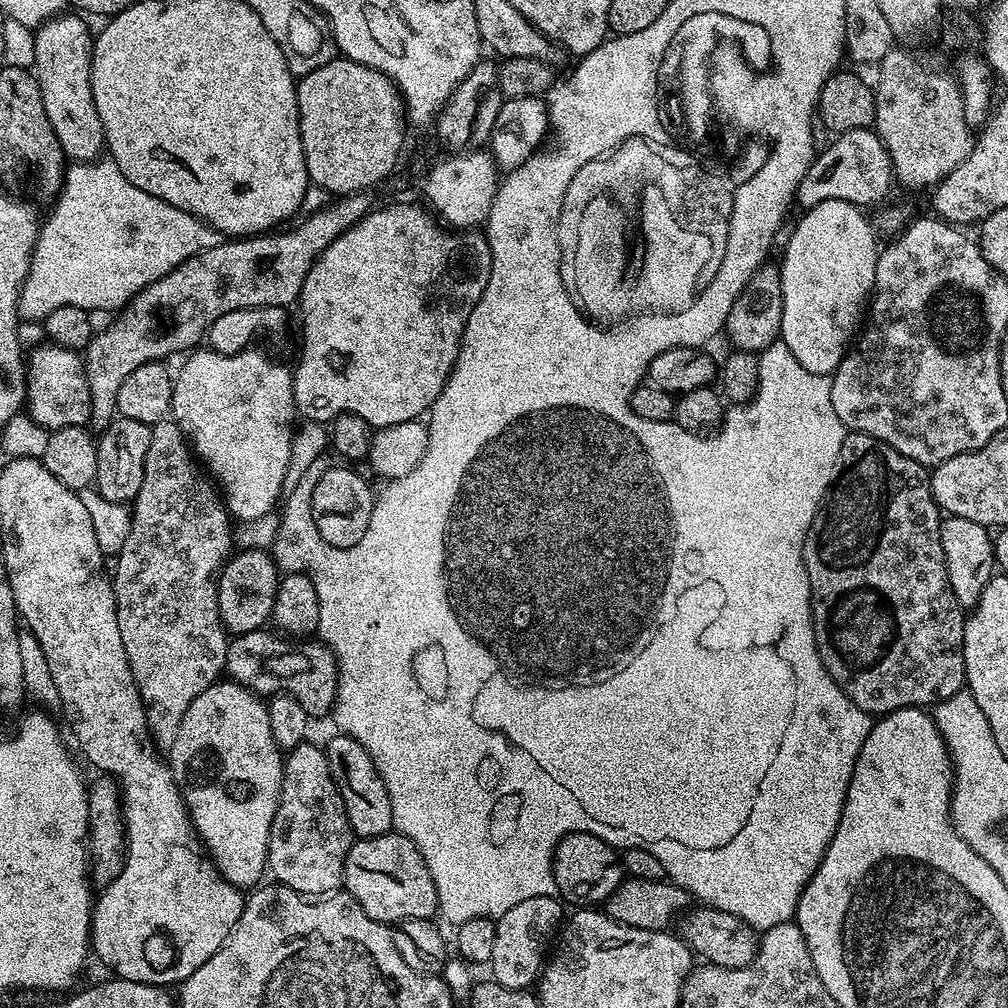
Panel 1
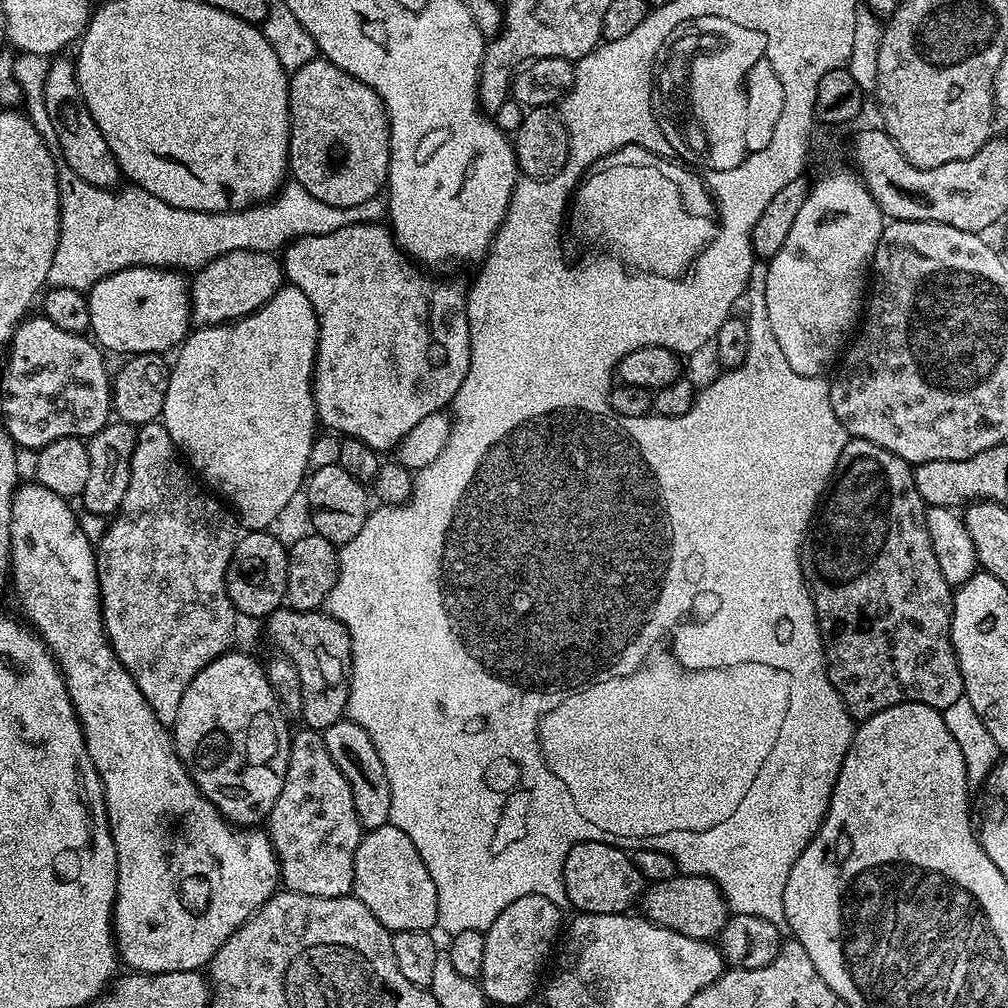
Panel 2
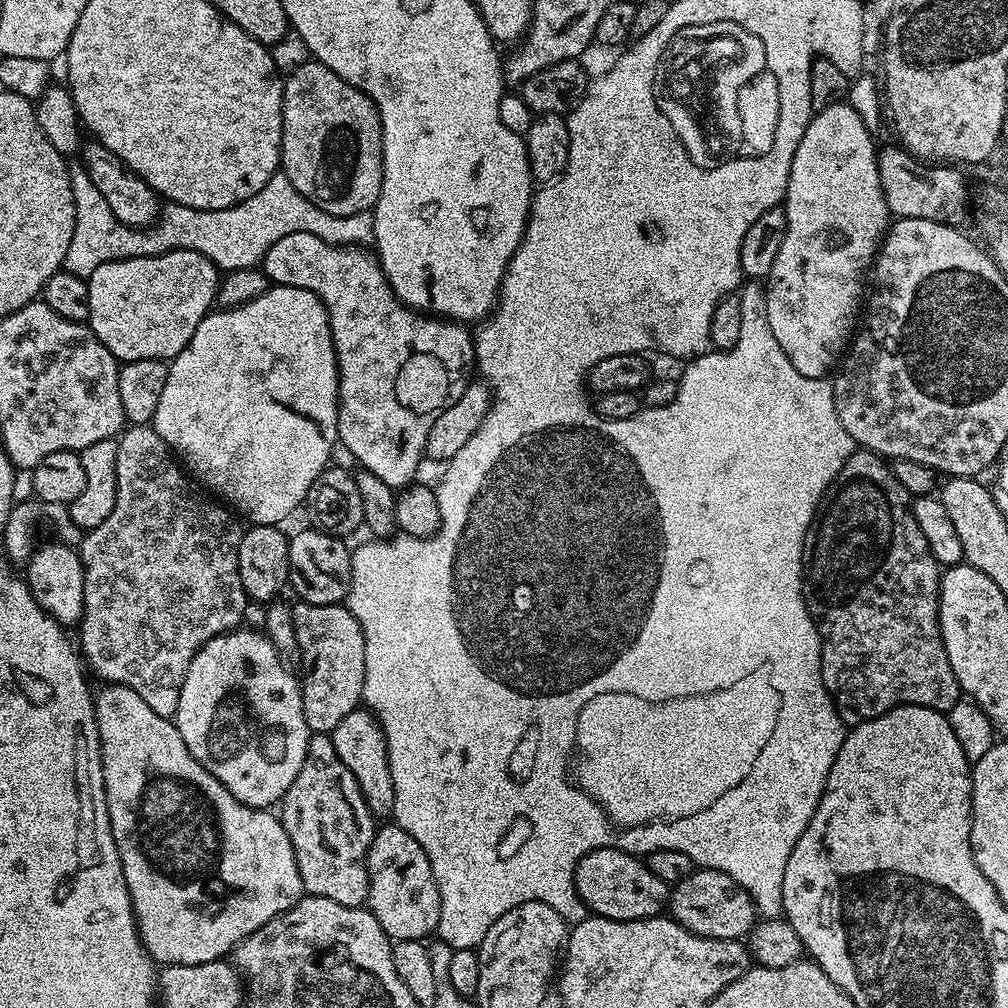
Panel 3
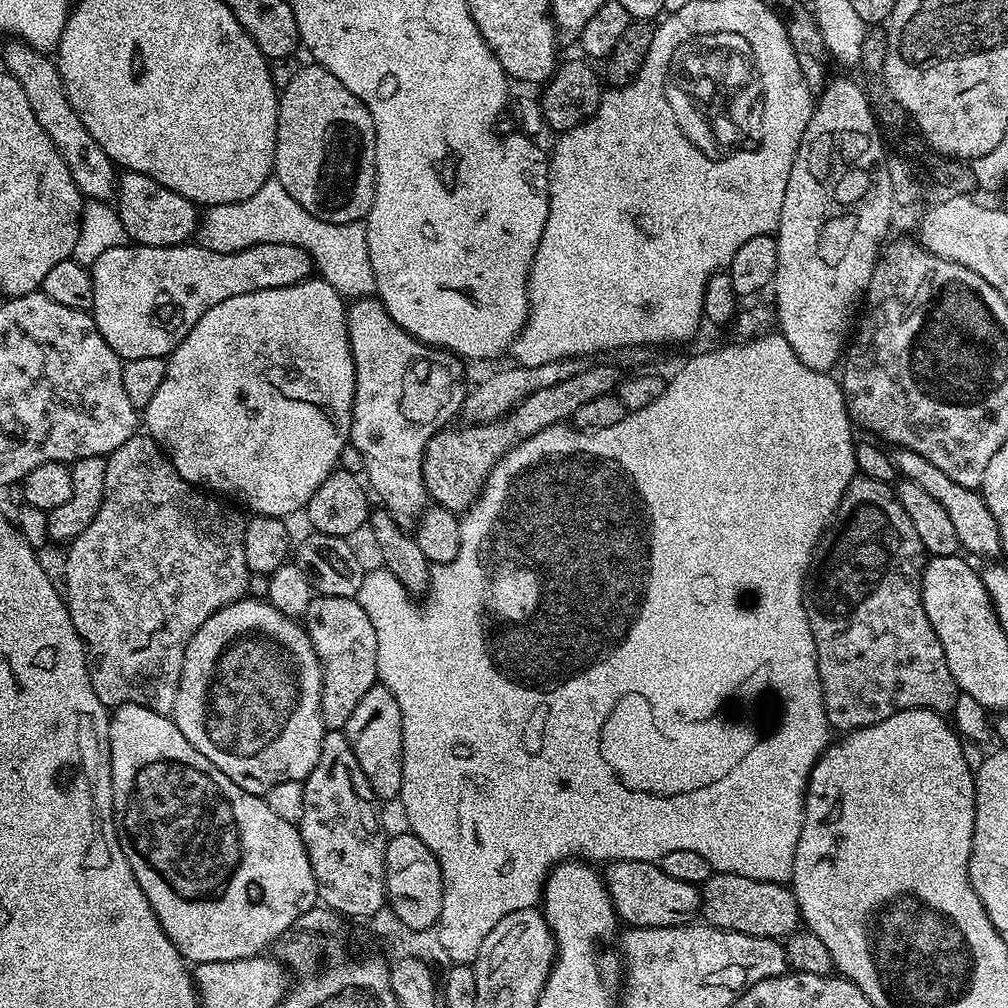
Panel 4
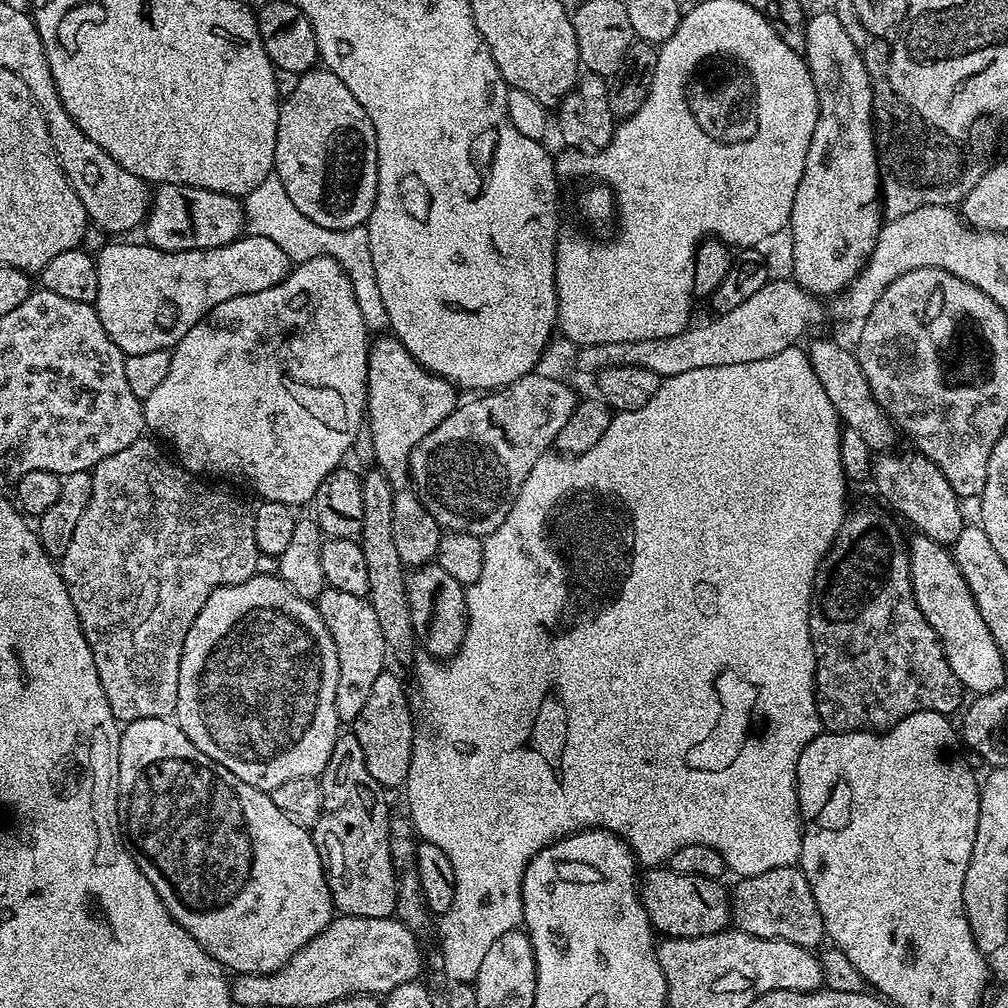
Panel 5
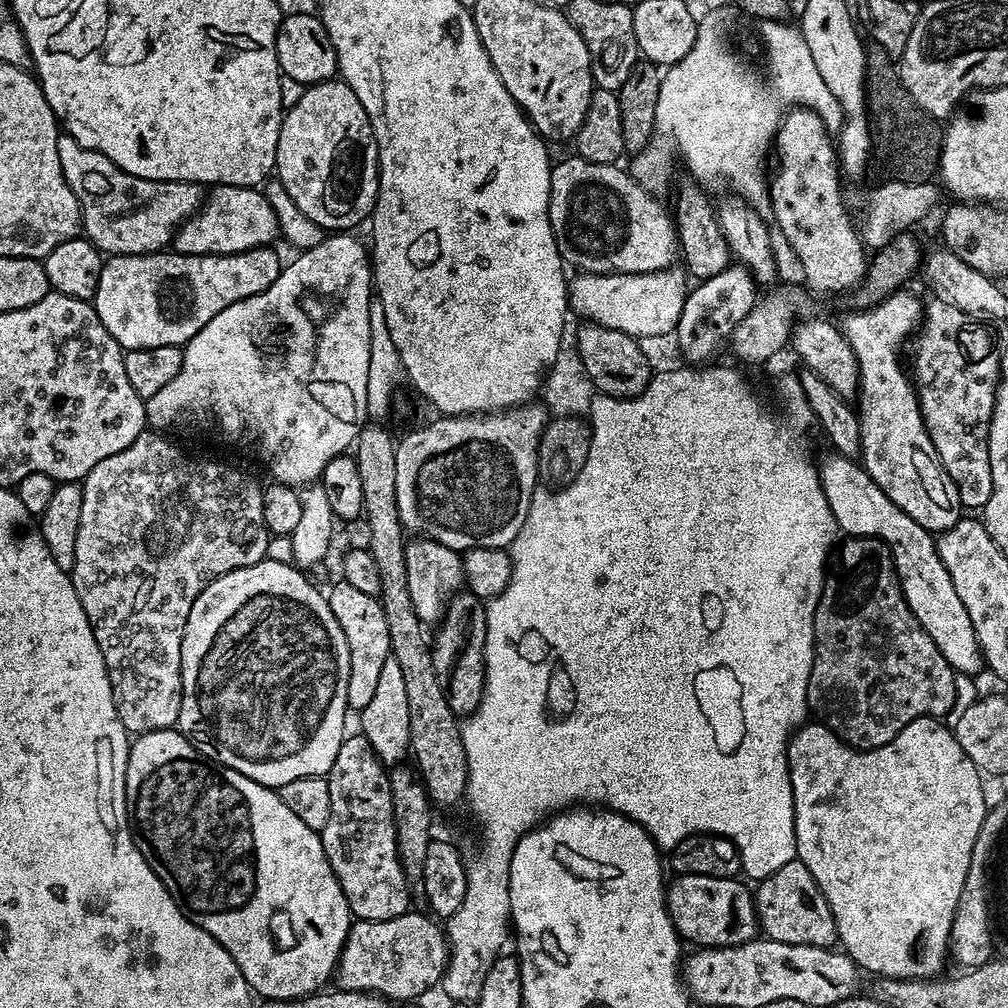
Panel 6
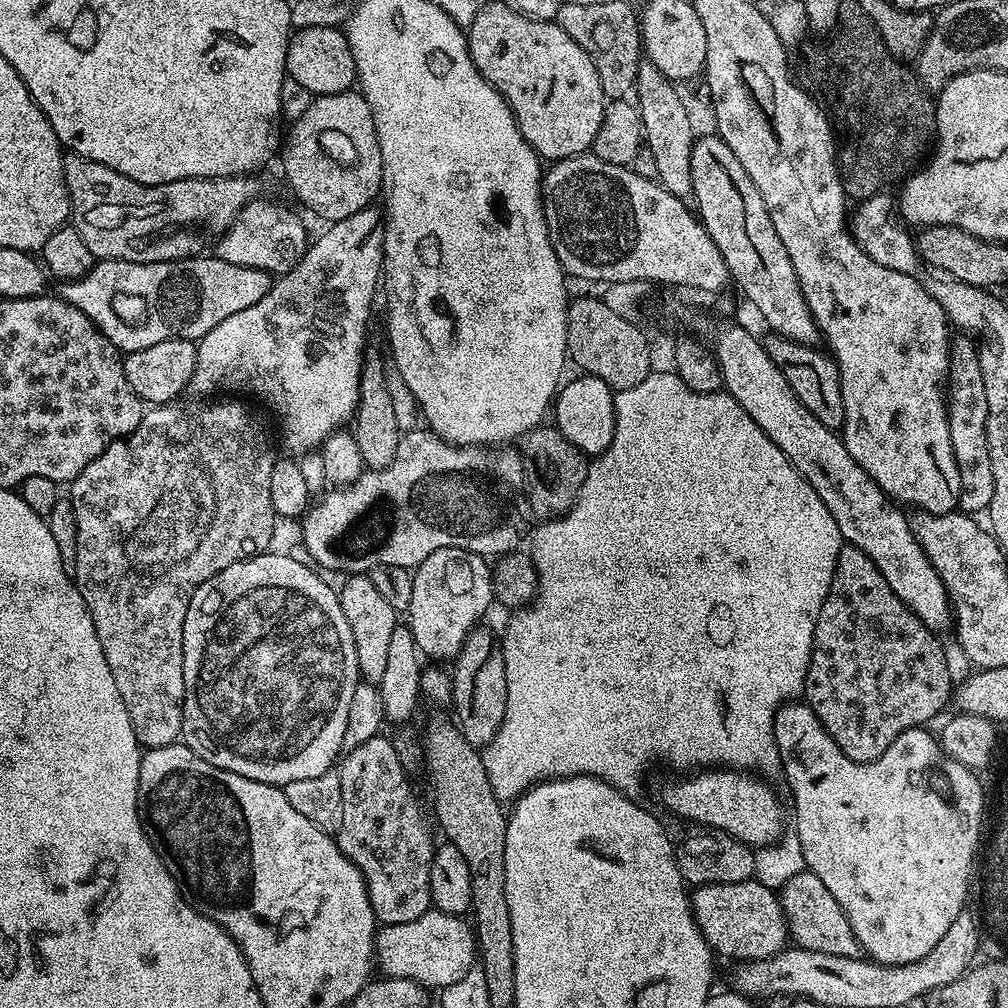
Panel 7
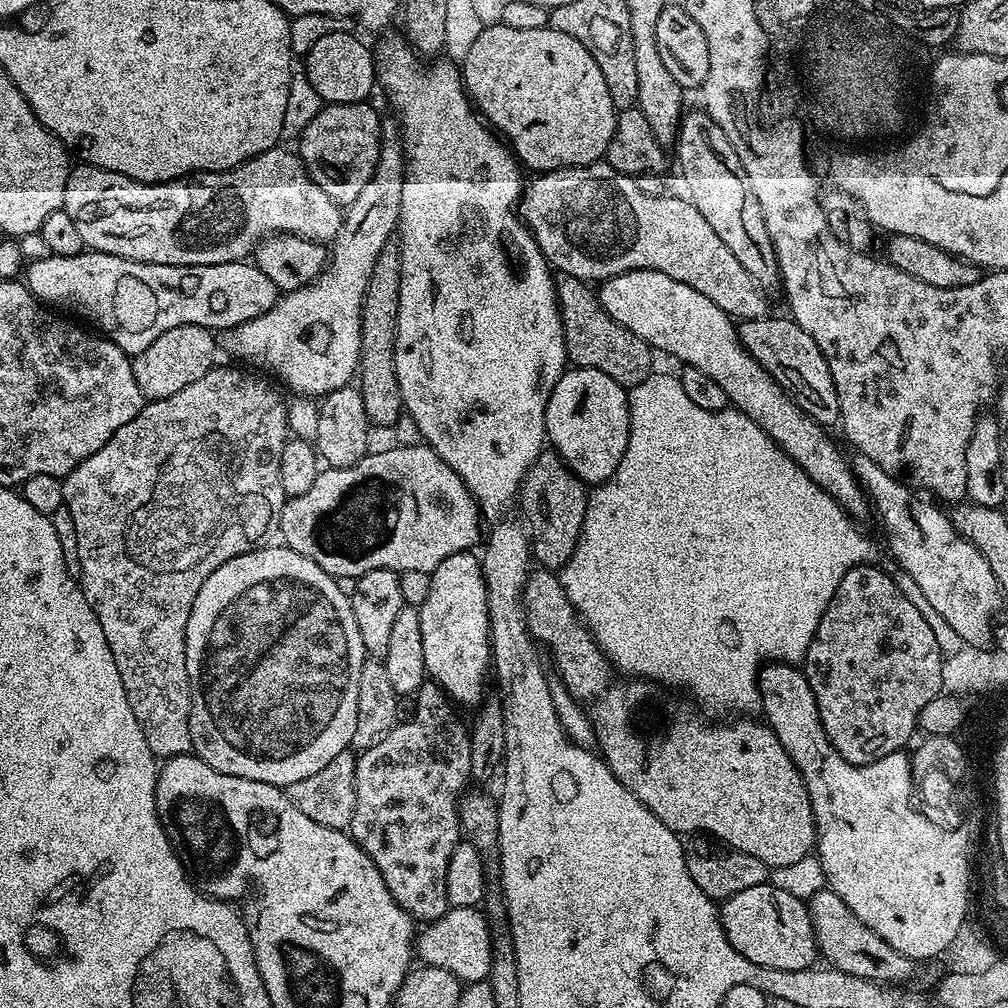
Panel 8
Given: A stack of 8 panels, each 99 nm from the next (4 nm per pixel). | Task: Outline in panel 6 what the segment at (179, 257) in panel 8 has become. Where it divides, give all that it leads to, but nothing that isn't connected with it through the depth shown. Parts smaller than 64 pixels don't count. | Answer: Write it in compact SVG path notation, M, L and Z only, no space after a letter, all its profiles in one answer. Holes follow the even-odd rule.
M67 134L58 138L58 162L62 162L62 174L80 203L83 235L108 256L165 251L176 229L206 199L205 189L199 184L188 184L185 180L147 180L126 174L106 154L78 146Z

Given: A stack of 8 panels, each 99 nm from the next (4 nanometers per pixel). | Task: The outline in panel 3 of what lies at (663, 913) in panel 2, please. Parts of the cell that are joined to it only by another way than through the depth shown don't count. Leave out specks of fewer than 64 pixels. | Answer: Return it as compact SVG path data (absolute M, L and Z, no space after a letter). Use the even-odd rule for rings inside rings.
M697 867L690 878L682 878L682 882L674 885L670 899L666 905L671 919L678 921L683 928L706 938L719 940L740 940L747 937L752 927L758 923L756 903L752 895L730 874L722 874L722 870Z

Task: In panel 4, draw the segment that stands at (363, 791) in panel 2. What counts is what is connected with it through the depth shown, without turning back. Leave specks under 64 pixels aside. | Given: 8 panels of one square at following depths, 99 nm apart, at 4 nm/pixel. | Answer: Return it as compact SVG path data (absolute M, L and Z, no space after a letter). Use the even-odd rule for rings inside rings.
M377 682L370 686L370 690L366 690L359 700L354 714L350 714L350 722L346 722L343 732L376 799L381 802L395 801L402 790L402 712L398 710L398 698L394 698L384 684Z

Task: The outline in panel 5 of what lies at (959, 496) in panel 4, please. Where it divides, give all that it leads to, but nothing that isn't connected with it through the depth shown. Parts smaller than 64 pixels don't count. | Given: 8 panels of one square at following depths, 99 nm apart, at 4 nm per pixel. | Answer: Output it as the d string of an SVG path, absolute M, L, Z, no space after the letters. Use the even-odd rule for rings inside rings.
M816 340L812 345L807 345L806 351L814 374L818 374L818 382L822 382L822 390L826 390L834 410L840 415L841 425L854 430L866 441L866 446L872 448L873 453L884 454L895 449L898 430L874 398L866 374L862 374L862 366L858 366L855 351L851 347L843 348L836 340Z

